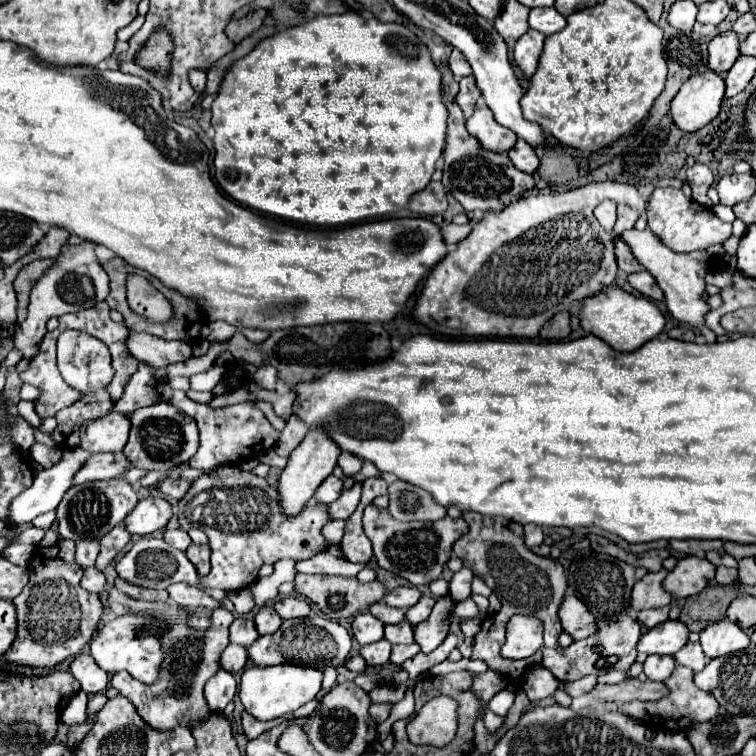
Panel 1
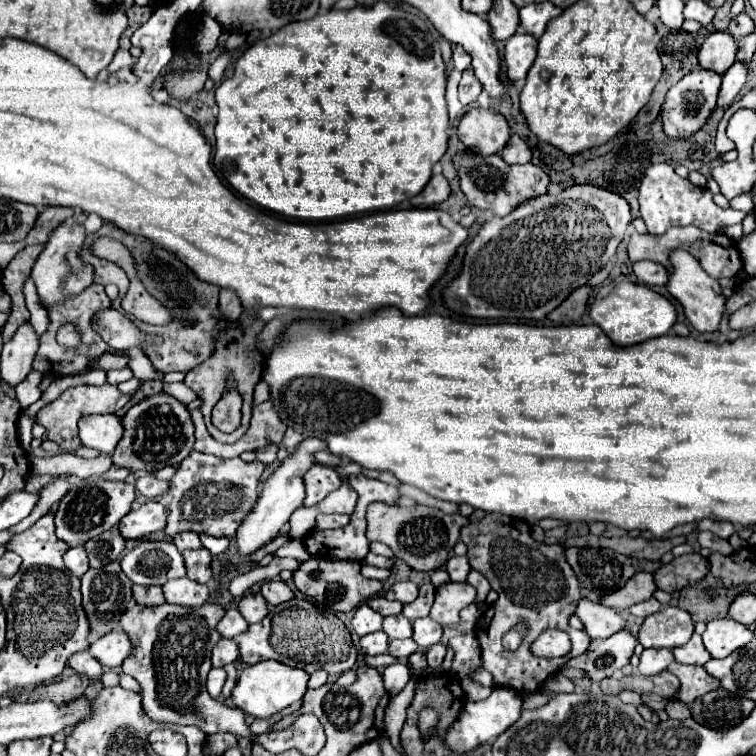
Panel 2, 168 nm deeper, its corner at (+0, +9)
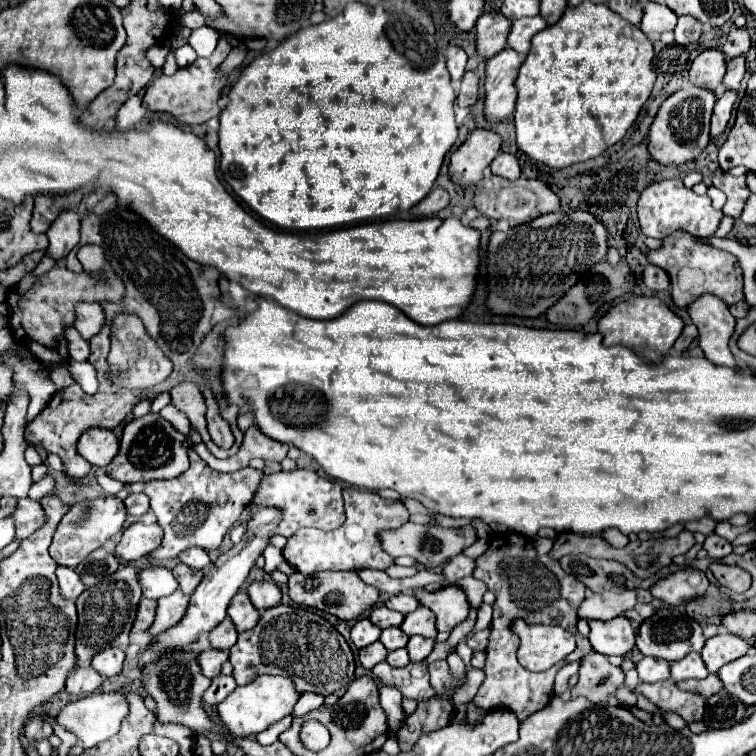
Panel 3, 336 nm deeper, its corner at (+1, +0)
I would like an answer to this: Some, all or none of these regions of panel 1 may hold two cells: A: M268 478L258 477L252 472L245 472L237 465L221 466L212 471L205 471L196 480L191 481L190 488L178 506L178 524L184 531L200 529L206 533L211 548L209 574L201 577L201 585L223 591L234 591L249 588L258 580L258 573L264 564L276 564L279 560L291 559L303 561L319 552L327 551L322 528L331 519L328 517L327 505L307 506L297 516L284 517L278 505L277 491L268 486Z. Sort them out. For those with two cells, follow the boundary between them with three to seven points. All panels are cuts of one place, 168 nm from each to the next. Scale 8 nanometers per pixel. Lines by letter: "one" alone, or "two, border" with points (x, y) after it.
A: one

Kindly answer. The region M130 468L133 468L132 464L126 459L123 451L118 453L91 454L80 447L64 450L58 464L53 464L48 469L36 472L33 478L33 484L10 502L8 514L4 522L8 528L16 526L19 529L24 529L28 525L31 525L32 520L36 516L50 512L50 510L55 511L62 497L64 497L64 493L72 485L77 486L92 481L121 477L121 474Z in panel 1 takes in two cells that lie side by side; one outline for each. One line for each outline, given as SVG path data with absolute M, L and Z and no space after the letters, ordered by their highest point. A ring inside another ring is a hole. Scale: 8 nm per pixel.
M80 447L70 448L63 451L58 464L53 464L53 466L48 469L36 472L33 478L33 484L26 488L26 490L23 490L20 495L16 496L9 504L8 514L4 519L8 528L16 526L19 527L19 529L24 529L28 527L28 525L31 525L32 520L34 520L36 516L50 512L50 510L55 511L62 497L64 497L64 493L73 485L74 474L82 468L90 456L90 452Z
M123 451L118 453L91 454L89 460L73 476L73 486L92 481L121 477L126 470L133 468Z

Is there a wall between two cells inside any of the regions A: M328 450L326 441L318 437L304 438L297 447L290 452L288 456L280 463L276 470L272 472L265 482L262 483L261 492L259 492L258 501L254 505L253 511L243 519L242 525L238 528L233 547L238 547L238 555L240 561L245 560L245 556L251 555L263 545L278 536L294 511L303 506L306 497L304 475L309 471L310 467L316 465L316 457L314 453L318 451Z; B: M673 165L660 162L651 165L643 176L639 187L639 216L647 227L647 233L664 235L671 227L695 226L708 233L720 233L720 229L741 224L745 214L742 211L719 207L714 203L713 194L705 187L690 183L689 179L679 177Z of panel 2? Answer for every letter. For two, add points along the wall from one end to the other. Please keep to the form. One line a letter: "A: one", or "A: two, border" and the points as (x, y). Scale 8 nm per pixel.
A: one
B: one

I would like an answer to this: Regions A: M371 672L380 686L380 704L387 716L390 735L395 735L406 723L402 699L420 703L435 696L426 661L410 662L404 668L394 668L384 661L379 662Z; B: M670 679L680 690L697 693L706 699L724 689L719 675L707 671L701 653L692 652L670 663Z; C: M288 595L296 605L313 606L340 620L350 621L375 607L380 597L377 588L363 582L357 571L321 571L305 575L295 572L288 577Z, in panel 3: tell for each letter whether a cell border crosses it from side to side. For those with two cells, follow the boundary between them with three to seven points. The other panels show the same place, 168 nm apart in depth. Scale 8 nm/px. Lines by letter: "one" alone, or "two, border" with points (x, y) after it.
A: two, border (380, 687), (393, 686), (402, 698)
B: two, border (709, 673), (701, 678), (680, 679), (676, 683)
C: one

